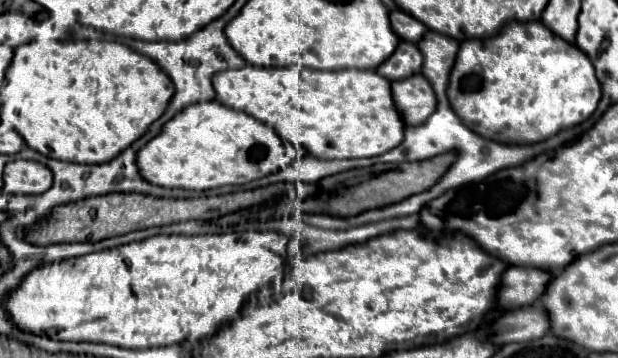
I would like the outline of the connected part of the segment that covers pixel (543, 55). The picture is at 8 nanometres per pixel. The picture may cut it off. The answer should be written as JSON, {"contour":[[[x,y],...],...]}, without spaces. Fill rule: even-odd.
{"contour":[[[541,21],[505,23],[505,27],[489,39],[461,41],[447,95],[455,113],[477,135],[497,143],[525,145],[549,139],[561,129],[585,121],[597,109],[601,99],[601,85],[595,77],[595,67],[589,57],[577,45],[557,37]]]}

